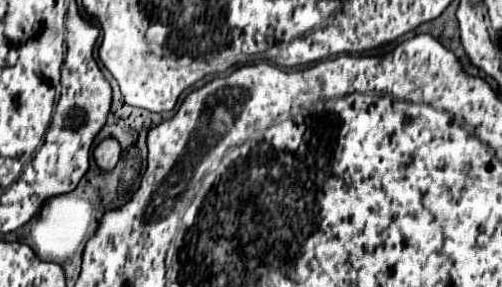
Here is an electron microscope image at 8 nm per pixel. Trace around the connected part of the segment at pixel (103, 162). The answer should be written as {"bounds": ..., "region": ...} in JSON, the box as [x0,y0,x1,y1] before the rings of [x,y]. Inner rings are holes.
{"bounds":[92,137,120,169],"region":[[[106,137],[94,147],[92,155],[102,169],[112,169],[120,157],[120,143],[114,137]]]}

